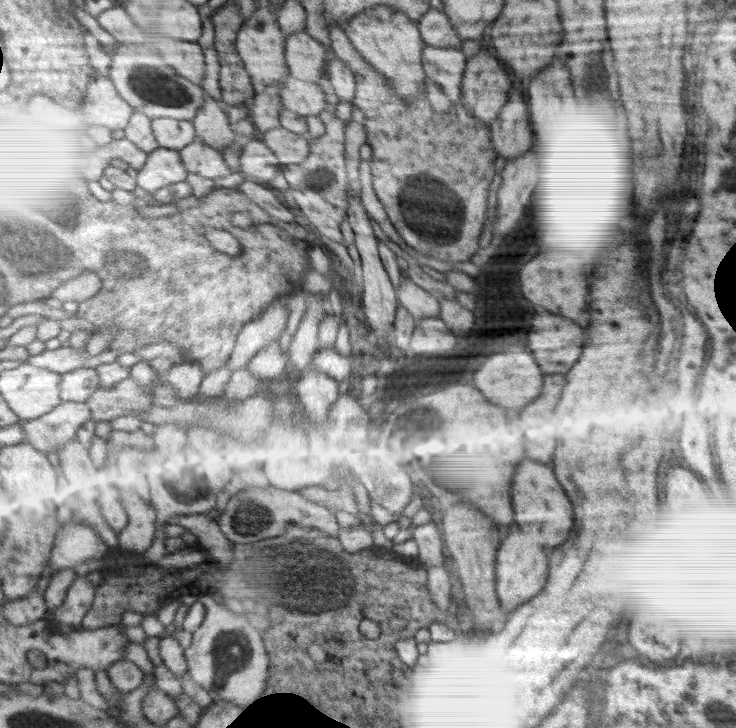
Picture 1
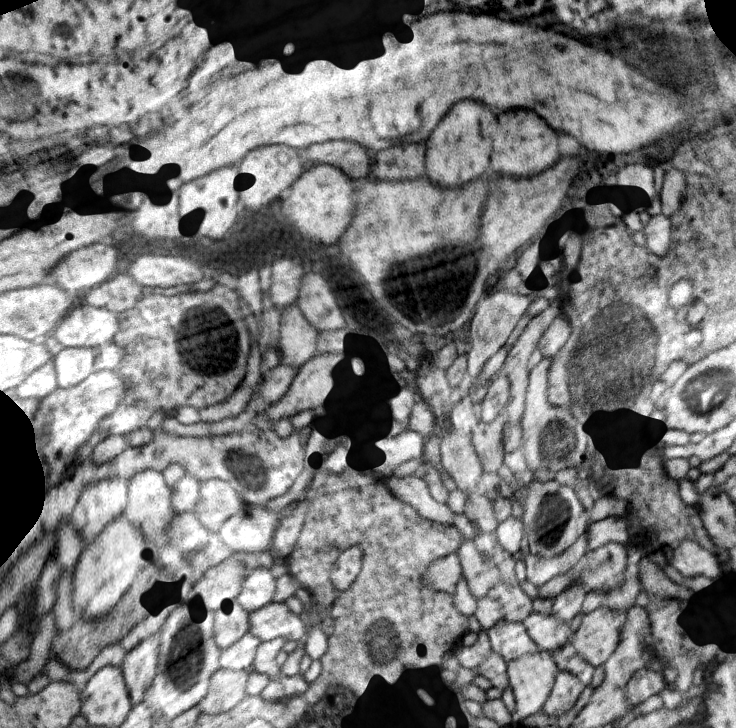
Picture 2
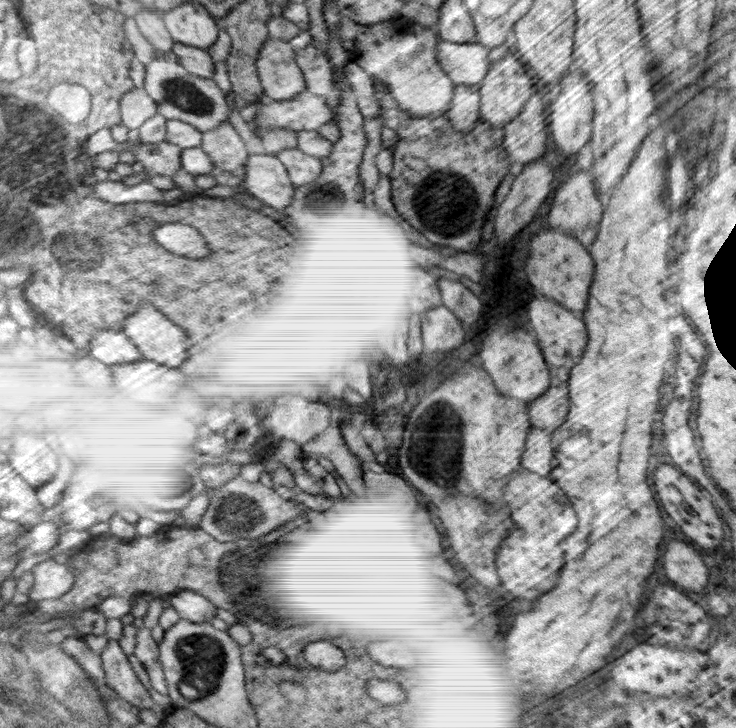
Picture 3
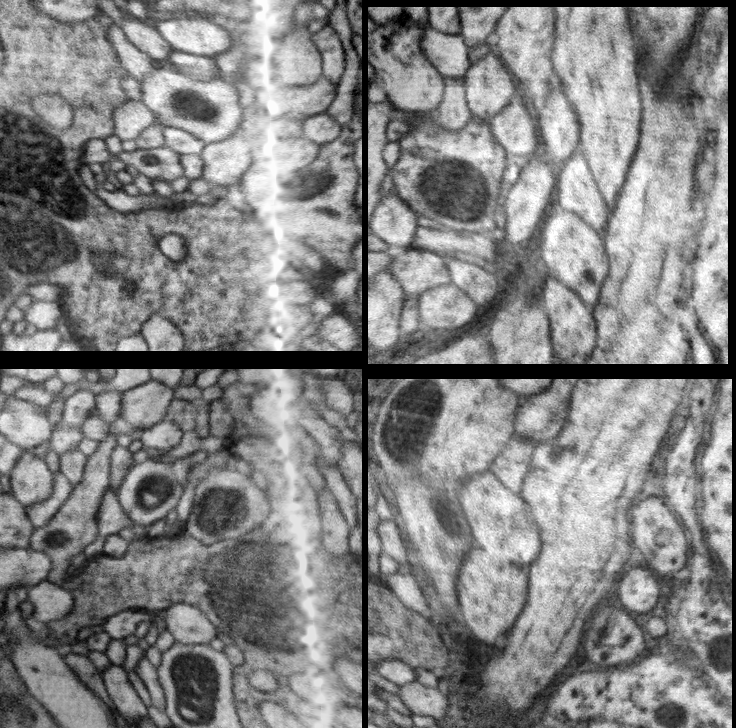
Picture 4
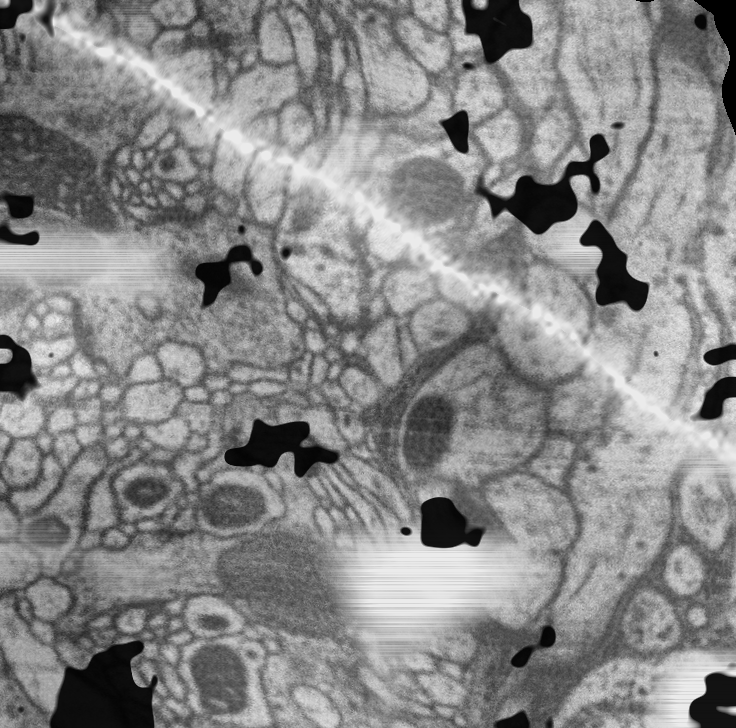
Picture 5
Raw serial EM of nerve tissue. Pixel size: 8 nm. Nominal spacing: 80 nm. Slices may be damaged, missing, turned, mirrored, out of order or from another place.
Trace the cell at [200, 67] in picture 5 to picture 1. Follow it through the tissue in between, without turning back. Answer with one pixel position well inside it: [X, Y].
[142, 78]

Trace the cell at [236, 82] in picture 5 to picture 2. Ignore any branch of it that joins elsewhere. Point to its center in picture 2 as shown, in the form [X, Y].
[149, 499]

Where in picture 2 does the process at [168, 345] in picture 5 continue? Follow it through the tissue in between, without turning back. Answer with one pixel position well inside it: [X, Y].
[444, 573]

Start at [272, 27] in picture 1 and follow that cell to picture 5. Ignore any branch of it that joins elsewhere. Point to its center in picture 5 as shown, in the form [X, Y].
[274, 40]

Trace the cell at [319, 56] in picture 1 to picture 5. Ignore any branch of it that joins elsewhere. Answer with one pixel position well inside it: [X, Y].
[300, 26]

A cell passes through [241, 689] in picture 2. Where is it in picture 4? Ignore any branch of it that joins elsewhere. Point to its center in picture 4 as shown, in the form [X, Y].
[133, 116]

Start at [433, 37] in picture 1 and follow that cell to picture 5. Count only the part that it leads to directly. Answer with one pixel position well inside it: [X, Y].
[430, 7]

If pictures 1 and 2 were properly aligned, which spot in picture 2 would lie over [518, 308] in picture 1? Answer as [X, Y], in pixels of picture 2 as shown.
[250, 219]

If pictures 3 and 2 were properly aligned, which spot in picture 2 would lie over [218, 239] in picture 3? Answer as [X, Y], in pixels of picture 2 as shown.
[334, 552]

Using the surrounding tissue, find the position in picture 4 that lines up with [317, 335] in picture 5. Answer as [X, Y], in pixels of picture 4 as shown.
[298, 286]

